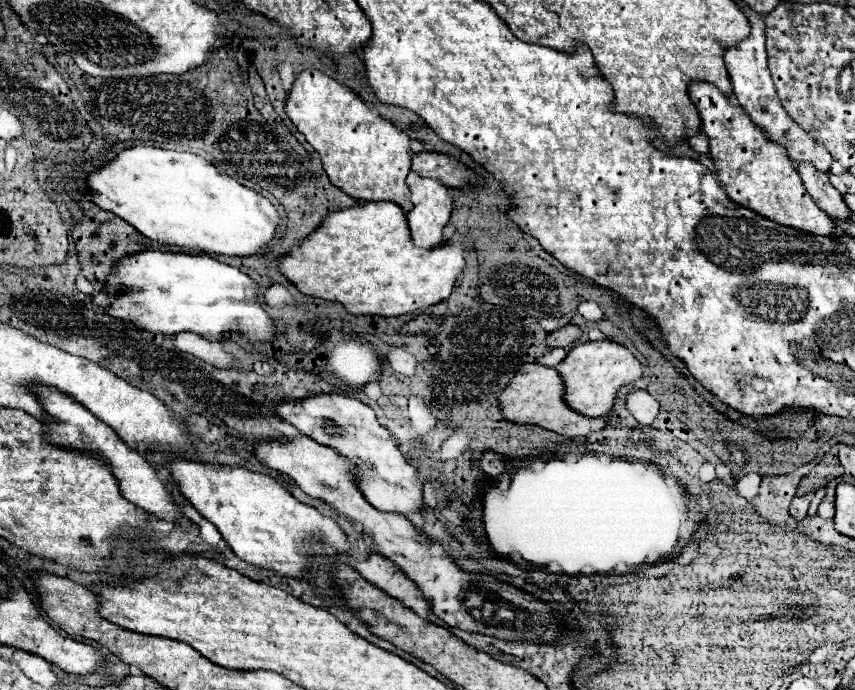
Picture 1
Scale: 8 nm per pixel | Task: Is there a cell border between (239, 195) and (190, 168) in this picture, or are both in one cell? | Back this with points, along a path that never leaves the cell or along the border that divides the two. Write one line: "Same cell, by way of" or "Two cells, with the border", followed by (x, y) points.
Same cell, by way of (214, 181)

